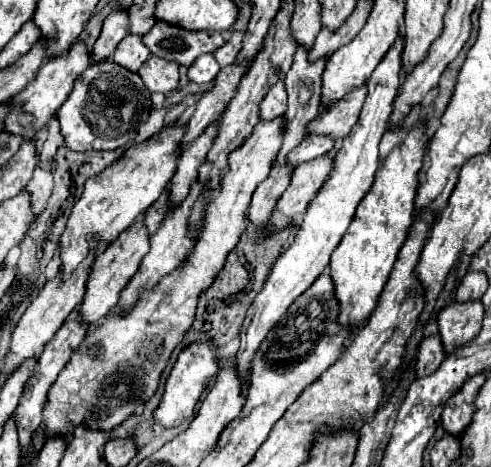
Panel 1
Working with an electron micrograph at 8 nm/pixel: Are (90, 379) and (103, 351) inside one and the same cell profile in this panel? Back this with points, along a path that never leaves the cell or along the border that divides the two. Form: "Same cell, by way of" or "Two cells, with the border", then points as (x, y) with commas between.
Same cell, by way of (98, 365)

